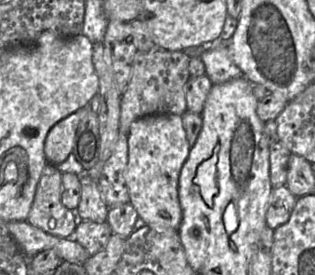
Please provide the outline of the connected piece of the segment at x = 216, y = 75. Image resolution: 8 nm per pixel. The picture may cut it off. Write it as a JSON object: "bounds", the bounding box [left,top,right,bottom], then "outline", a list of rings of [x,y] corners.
{"bounds":[200,37,244,85],"outline":[[[219,37],[215,41],[204,43],[201,46],[205,51],[200,58],[205,66],[205,74],[212,85],[222,84],[244,75],[230,56],[229,40],[223,40]]]}

